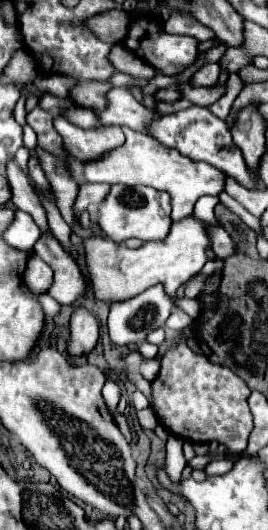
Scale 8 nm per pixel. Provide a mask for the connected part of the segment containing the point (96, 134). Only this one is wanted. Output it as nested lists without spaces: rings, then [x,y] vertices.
[[[61,115],[55,117],[55,129],[63,137],[63,147],[69,155],[81,163],[99,159],[105,151],[111,151],[125,141],[125,135],[117,125],[107,125],[105,129],[81,129]]]

